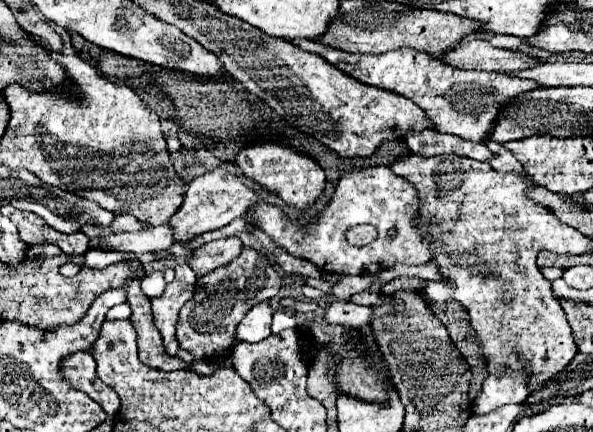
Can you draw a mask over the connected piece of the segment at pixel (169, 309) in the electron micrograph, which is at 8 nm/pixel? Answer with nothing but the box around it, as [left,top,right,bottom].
[152,264,196,364]

